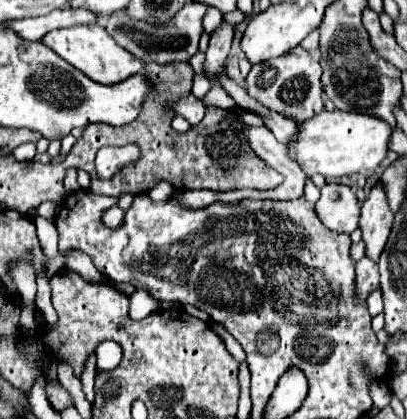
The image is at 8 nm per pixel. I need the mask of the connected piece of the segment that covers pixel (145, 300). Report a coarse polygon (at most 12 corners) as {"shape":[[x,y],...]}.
{"shape":[[146,291],[130,295],[130,317],[144,319],[154,309],[176,307],[176,303],[160,303]]}

